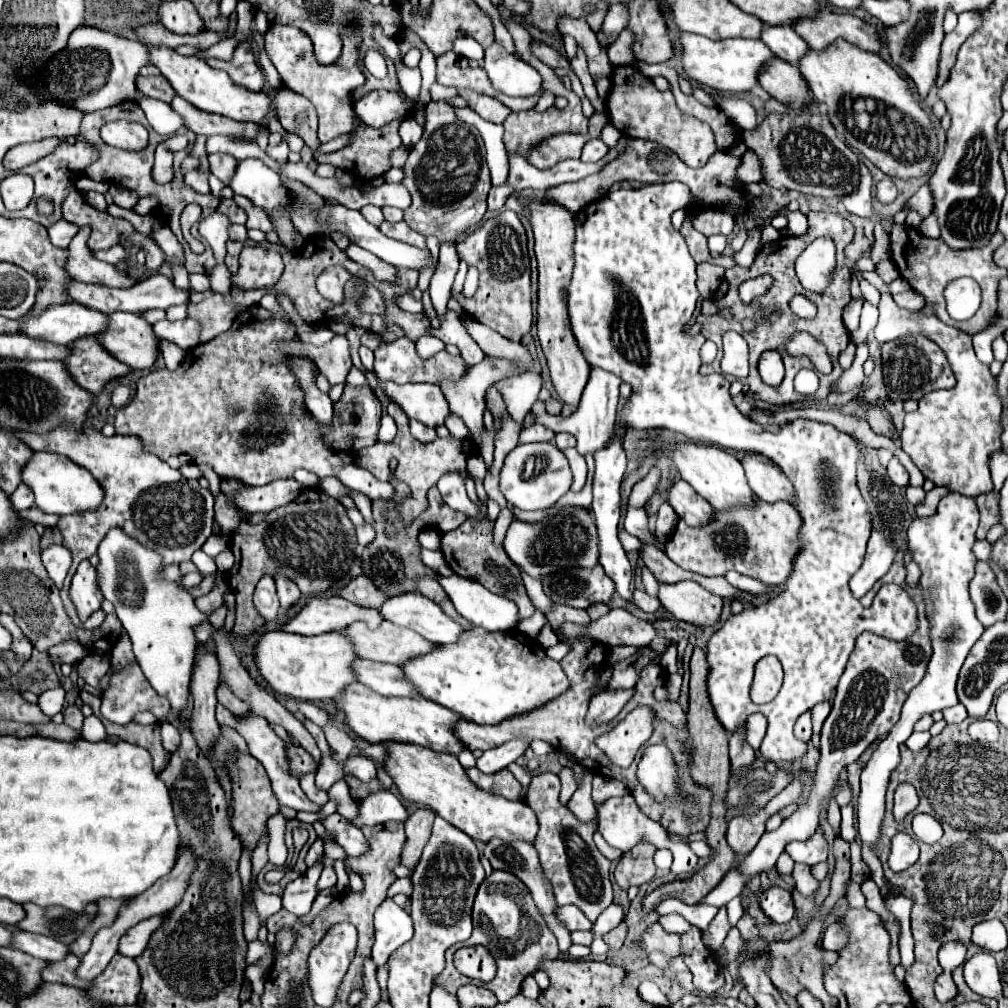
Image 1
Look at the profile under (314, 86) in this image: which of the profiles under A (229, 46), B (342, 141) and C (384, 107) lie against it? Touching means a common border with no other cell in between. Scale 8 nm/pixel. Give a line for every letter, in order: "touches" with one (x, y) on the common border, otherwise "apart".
A: apart
B: touches (335, 136)
C: touches (355, 113)

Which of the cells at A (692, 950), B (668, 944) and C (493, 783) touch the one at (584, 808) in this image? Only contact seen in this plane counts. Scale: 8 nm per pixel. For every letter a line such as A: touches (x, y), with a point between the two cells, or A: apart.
A: apart
B: apart
C: apart

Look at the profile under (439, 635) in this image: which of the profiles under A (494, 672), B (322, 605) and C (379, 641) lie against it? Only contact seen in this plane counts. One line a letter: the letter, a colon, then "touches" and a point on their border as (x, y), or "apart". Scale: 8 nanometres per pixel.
A: touches (450, 642)
B: touches (379, 613)
C: touches (410, 630)

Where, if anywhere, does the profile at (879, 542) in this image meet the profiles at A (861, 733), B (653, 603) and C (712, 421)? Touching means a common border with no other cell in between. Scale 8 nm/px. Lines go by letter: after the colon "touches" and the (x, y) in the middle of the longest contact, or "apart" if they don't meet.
A: touches (879, 578)
B: apart
C: touches (859, 568)

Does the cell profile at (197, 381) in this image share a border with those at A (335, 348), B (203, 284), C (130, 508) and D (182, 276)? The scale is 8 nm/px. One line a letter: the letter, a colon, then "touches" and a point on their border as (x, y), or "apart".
A: touches (281, 343)
B: apart
C: touches (146, 451)
D: apart

